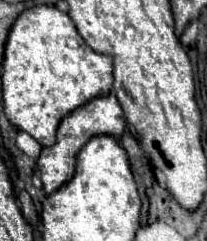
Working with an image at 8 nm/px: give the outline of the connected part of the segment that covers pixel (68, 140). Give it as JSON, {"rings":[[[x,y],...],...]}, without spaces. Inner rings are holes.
{"rings":[[[113,92],[109,96],[95,98],[95,100],[87,102],[85,106],[79,106],[77,110],[73,110],[69,116],[65,116],[61,120],[59,130],[57,130],[57,142],[51,148],[43,148],[41,156],[37,160],[37,168],[41,172],[43,190],[47,194],[51,194],[51,192],[55,192],[57,188],[61,188],[65,182],[69,182],[73,178],[77,152],[85,146],[85,142],[89,142],[89,138],[93,134],[107,132],[111,136],[121,136],[125,130],[127,130],[127,124],[125,124],[125,118],[123,118],[123,110],[121,110],[121,106],[119,106],[119,102],[117,102]]]}

